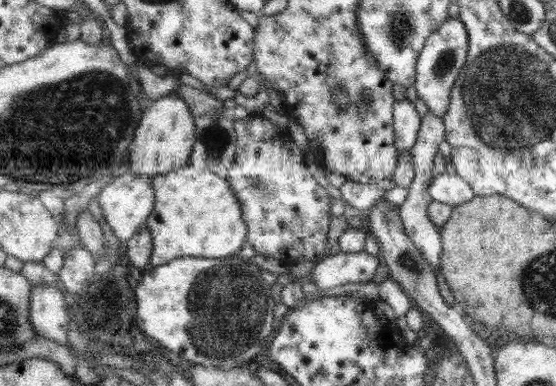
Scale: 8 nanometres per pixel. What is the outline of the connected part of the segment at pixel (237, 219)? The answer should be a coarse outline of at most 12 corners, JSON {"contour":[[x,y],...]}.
{"contour":[[160,173],[146,225],[156,269],[238,255],[248,234],[227,178]]}

